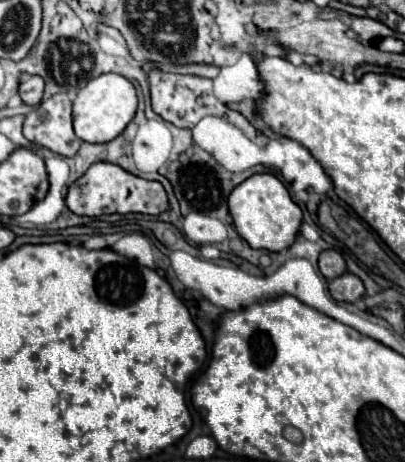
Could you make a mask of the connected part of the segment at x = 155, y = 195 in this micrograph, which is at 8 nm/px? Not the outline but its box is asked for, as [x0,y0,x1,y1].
[65,163,169,217]

